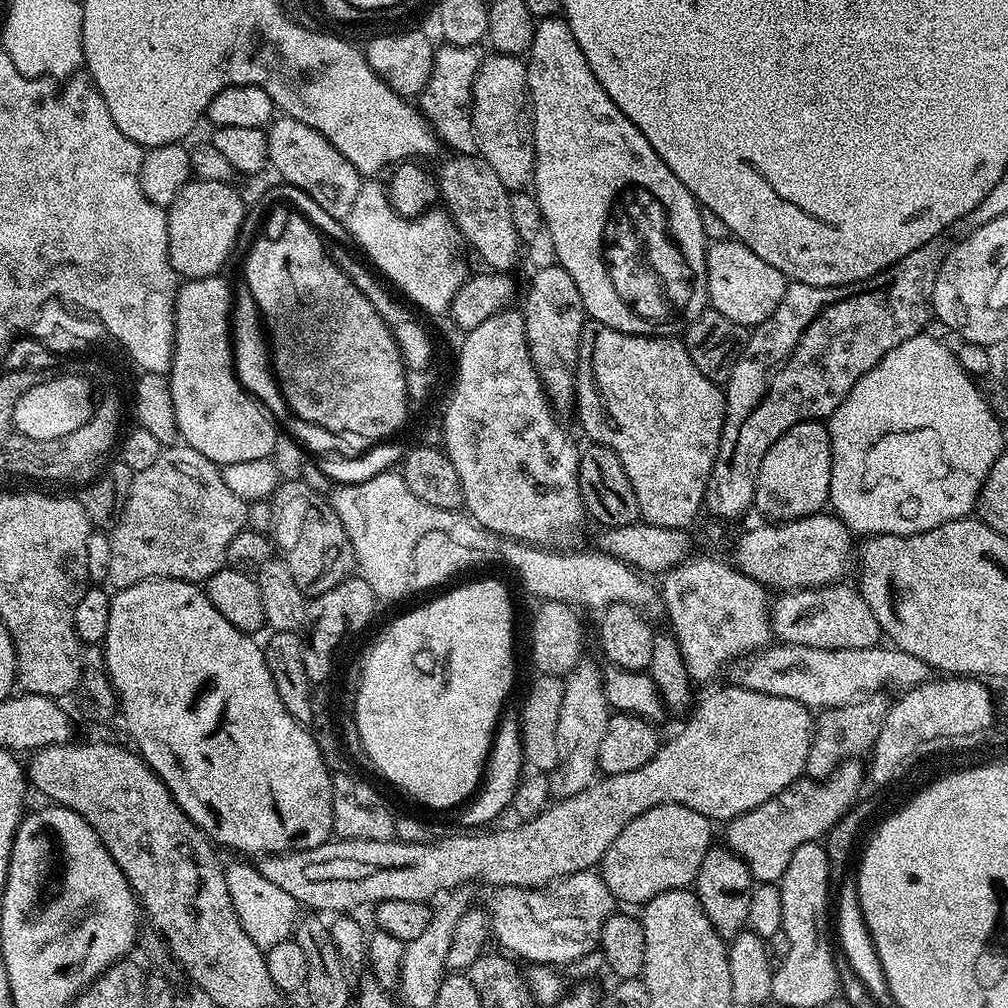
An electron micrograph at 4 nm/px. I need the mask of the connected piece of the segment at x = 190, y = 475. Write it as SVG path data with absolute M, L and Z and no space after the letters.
M168 446L161 451L160 457L156 459L146 470L135 473L132 477L132 485L130 486L130 494L126 498L126 506L120 513L116 527L111 529L110 536L112 541L108 544L108 552L112 557L108 560L108 576L116 583L117 589L129 588L143 580L187 580L189 582L203 582L209 580L219 568L225 567L228 559L228 547L230 542L234 542L234 538L242 531L245 531L248 523L248 504L223 481L221 469L210 463L205 456L198 454L198 450L187 446Z

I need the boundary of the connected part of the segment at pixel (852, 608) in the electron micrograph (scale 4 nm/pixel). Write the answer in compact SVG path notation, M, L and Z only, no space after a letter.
M837 582L826 584L823 588L797 588L784 590L780 596L771 601L770 615L772 631L777 641L811 648L825 648L826 650L854 650L855 648L874 648L881 643L882 633L878 626L878 618L866 606L859 591L855 587L847 588L847 583Z

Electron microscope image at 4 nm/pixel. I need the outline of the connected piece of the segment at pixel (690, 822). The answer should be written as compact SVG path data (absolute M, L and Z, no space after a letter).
M684 804L654 806L614 838L598 871L617 901L643 906L658 894L688 888L695 881L702 858L714 844L712 828L713 821Z

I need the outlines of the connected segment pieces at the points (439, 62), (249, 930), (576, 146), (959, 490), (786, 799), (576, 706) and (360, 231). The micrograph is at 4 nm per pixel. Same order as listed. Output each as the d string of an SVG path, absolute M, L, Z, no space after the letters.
M444 42L441 45L441 48L439 45L432 53L430 82L426 82L418 97L418 107L443 147L445 144L446 147L453 148L453 153L461 156L475 156L478 153L478 142L472 121L472 87L486 52L483 52L483 47L475 44L458 46Z
M228 864L224 869L226 886L230 890L230 902L234 902L234 910L238 914L238 922L242 924L246 934L258 947L265 950L277 946L293 935L298 923L298 905L286 890L281 890L270 882L270 878L262 878L259 867L248 864Z
M559 15L541 19L536 24L536 33L532 39L532 47L526 53L526 67L528 69L528 98L532 109L532 137L534 138L534 166L532 167L531 183L536 184L534 195L540 213L544 219L546 236L552 239L552 248L556 251L555 263L561 264L574 278L574 286L578 286L578 294L582 294L584 311L597 324L605 324L619 332L634 334L635 336L676 336L683 333L698 314L702 314L709 307L708 279L706 278L706 254L709 241L702 230L701 207L695 198L682 186L682 182L666 166L666 162L650 146L646 134L618 110L618 106L602 90L602 82L594 78L594 70L590 70L590 62L586 62L586 54L582 54L580 43L574 38L572 27L567 19Z
M921 334L914 338L906 338L902 346L894 346L890 354L886 354L846 394L842 403L827 417L828 433L830 434L830 450L832 451L832 465L830 466L830 490L828 491L828 504L831 511L840 517L848 527L848 531L860 538L881 536L882 534L898 534L909 536L926 530L934 530L934 526L942 526L951 520L962 520L969 515L968 512L977 507L980 491L990 474L990 466L994 466L1001 452L1005 451L1004 432L1000 429L1001 417L995 416L990 410L985 393L976 389L977 381L965 371L963 365L957 360L957 353L940 340L935 340L929 334Z
M859 759L843 760L826 780L801 778L786 790L774 794L762 806L727 821L723 843L736 856L741 856L752 872L753 881L776 884L786 874L794 850L803 844L823 841L828 831L853 807L860 783L866 780L866 768Z
M582 658L572 671L563 677L564 693L562 710L558 710L558 726L555 730L558 758L556 768L548 777L549 793L556 800L565 800L590 786L598 776L598 750L606 734L606 722L610 705L604 689L604 674L601 665Z
M368 178L361 183L346 221L348 232L369 256L371 267L386 280L388 276L387 283L397 293L404 292L405 301L413 300L422 311L440 316L453 307L456 293L470 275L452 241L454 225L444 210L425 210L414 217L400 216L388 200L385 185L376 182Z

